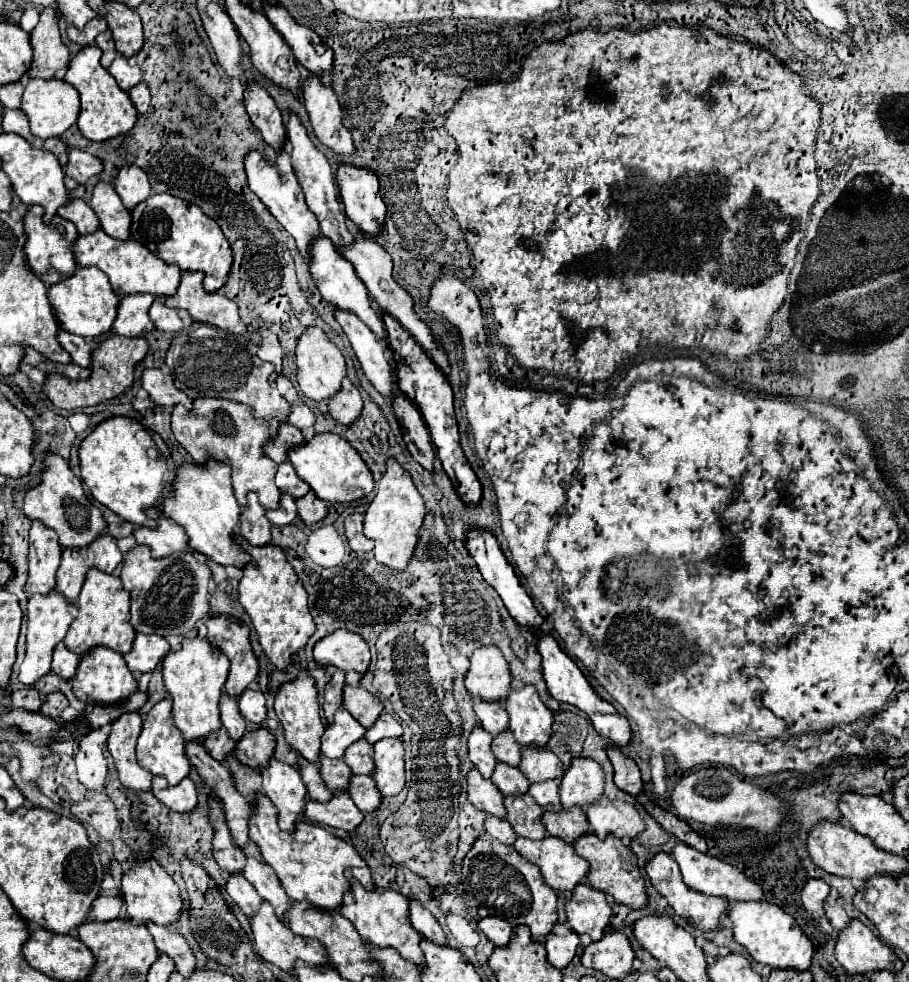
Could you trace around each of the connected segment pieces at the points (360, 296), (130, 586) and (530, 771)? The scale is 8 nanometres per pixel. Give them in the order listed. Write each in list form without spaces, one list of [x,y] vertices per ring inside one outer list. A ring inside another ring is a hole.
[[[318,235],[316,239],[312,239],[310,243],[310,249],[308,249],[308,269],[310,269],[310,275],[314,279],[314,283],[318,285],[320,289],[320,295],[330,301],[334,307],[340,307],[340,309],[348,309],[352,313],[356,313],[370,329],[376,337],[386,337],[386,329],[384,329],[384,323],[382,323],[382,317],[378,315],[378,311],[374,309],[372,301],[370,301],[370,295],[368,295],[368,289],[366,285],[360,281],[360,277],[356,277],[356,271],[352,269],[352,263],[346,261],[344,257],[340,257],[338,249],[332,245],[332,241],[324,235]]]
[[[136,545],[124,555],[120,579],[124,589],[130,591],[130,623],[138,633],[186,637],[196,627],[196,623],[208,615],[208,583],[212,579],[212,571],[206,563],[200,563],[192,553],[174,553],[172,557],[154,559],[148,547]]]
[[[522,747],[520,771],[528,777],[530,783],[542,783],[548,779],[562,779],[564,767],[560,759],[548,749]]]

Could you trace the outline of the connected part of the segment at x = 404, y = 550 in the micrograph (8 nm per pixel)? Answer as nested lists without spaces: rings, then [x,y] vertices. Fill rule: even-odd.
[[[388,459],[386,473],[378,483],[378,493],[374,501],[368,505],[366,519],[364,519],[364,535],[374,541],[374,557],[378,563],[388,565],[390,569],[406,569],[410,563],[416,543],[420,539],[420,527],[426,515],[424,499],[412,483],[408,471],[404,471],[396,459]]]

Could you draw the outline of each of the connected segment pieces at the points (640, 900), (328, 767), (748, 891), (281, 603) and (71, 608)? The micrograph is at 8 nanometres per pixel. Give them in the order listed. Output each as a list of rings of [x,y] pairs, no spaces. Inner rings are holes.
[[[584,835],[580,837],[576,843],[574,843],[574,849],[580,857],[584,857],[588,863],[590,863],[590,873],[588,873],[588,883],[602,891],[602,893],[608,893],[616,899],[616,903],[624,903],[626,907],[632,907],[632,909],[640,909],[640,907],[646,907],[648,905],[648,893],[646,893],[646,887],[644,887],[644,879],[640,875],[640,869],[636,865],[636,857],[632,853],[630,847],[626,847],[618,837],[614,835],[608,835],[604,841],[600,841],[596,835]],[[624,861],[632,861],[632,871],[624,871],[622,869],[622,863]]]
[[[320,755],[320,773],[326,781],[326,787],[332,791],[332,795],[346,791],[350,785],[352,771],[342,759],[328,759]]]
[[[678,843],[674,847],[674,859],[676,863],[680,865],[680,871],[682,871],[682,877],[684,877],[684,883],[694,889],[694,891],[700,891],[704,895],[718,895],[718,897],[726,897],[730,903],[738,903],[738,901],[760,901],[764,899],[764,891],[758,883],[754,883],[752,879],[748,879],[742,871],[738,871],[734,865],[722,861],[722,859],[716,859],[716,857],[710,857],[706,853],[700,853],[684,843]]]
[[[238,537],[236,541],[256,561],[256,565],[244,567],[244,577],[238,585],[238,593],[240,593],[238,599],[252,619],[252,625],[258,633],[258,641],[266,657],[272,661],[272,665],[278,671],[286,671],[286,667],[292,665],[292,655],[298,653],[308,643],[312,633],[316,631],[316,625],[308,609],[306,589],[298,581],[292,565],[286,561],[280,547],[276,545],[252,547],[242,537]]]
[[[50,591],[50,595],[32,595],[28,599],[28,625],[26,625],[26,657],[20,665],[18,679],[26,685],[32,687],[40,677],[50,673],[50,661],[52,661],[52,651],[54,647],[64,641],[72,621],[76,619],[76,605],[70,605],[60,593]]]

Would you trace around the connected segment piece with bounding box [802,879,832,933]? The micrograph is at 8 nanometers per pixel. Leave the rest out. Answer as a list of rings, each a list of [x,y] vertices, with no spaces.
[[[810,879],[806,883],[806,887],[802,889],[802,905],[812,917],[818,917],[820,927],[822,927],[824,933],[832,933],[832,925],[826,919],[824,907],[822,907],[824,899],[828,897],[828,893],[830,893],[830,887],[822,879]]]

